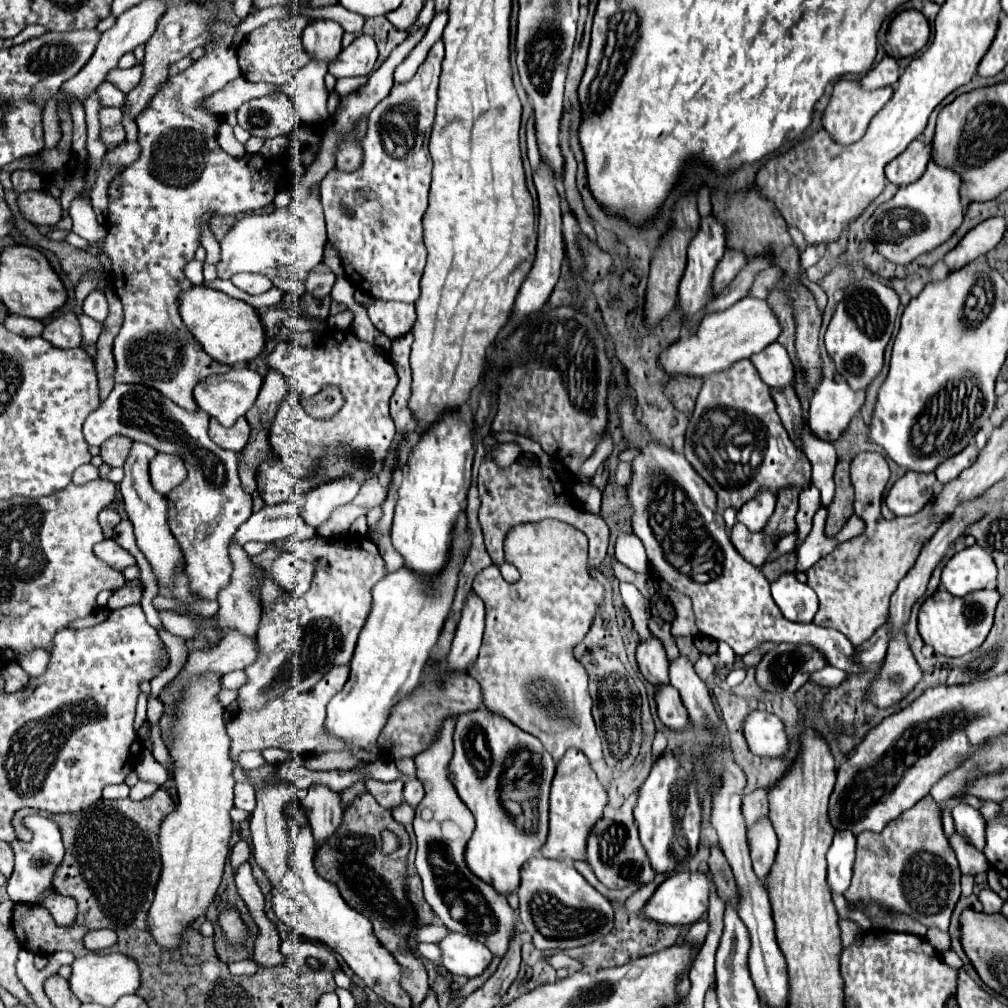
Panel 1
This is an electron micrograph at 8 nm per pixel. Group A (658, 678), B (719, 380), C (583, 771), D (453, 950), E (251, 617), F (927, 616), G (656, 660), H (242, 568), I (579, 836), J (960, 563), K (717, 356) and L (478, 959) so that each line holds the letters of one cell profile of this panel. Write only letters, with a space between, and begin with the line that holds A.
A G
B
C I
D L
E H
F
J
K

